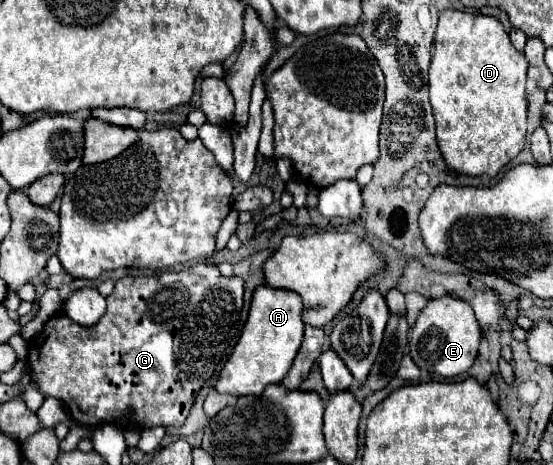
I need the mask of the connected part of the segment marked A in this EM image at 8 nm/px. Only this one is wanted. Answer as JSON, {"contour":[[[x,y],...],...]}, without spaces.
{"contour":[[[260,285],[254,291],[242,337],[238,339],[228,363],[218,377],[216,391],[232,395],[260,395],[266,385],[282,381],[288,375],[288,369],[292,367],[292,361],[300,349],[302,333],[304,321],[300,295],[286,289]]]}

